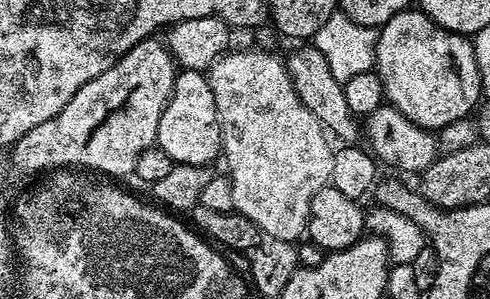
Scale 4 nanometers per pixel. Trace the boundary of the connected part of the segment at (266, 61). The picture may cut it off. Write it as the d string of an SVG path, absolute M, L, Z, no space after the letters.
M245 49L242 53L233 52L226 52L225 56L219 58L207 71L209 86L215 95L217 118L221 124L221 147L223 150L223 161L225 157L225 165L229 168L227 170L227 176L231 183L231 191L233 192L233 208L236 212L247 215L247 219L251 219L251 223L255 223L255 227L259 227L265 237L274 237L275 239L296 242L298 239L306 236L311 199L315 199L318 191L326 188L330 184L329 176L331 175L331 163L333 162L334 150L332 148L329 149L330 138L327 136L325 126L322 125L319 119L315 119L315 115L311 115L311 111L307 111L307 107L299 99L299 95L293 86L293 80L289 77L286 62L282 58L280 61L275 54L264 53L261 49Z

